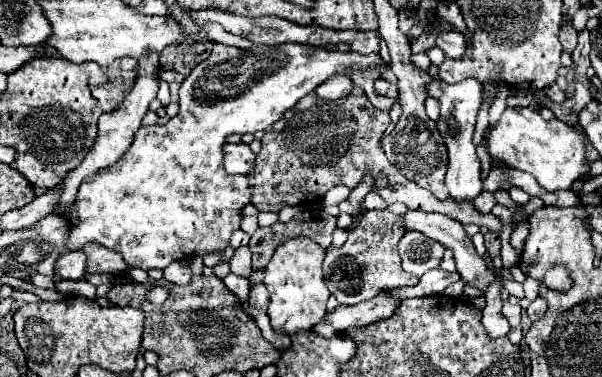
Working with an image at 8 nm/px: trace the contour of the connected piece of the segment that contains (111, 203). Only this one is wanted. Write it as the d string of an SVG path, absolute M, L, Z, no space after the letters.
M281 43L281 45L253 45L251 49L239 49L239 47L229 47L229 45L215 45L211 55L201 61L189 77L185 77L181 89L179 89L179 115L169 119L167 125L153 125L153 127L141 127L135 135L133 145L123 153L123 159L117 159L117 163L113 163L111 167L107 167L107 171L97 171L95 175L89 175L87 179L83 179L75 203L67 209L67 213L63 211L65 219L71 223L69 235L67 235L67 251L81 251L87 243L95 243L95 245L103 245L107 249L119 251L123 255L123 259L131 265L131 267L139 267L143 271L149 269L165 269L167 265L171 265L173 261L183 261L189 259L193 255L197 257L205 257L209 253L219 253L225 251L229 247L229 239L231 235L241 227L241 219L243 213L241 209L245 205L251 203L251 189L249 189L249 177L247 175L227 175L221 163L221 147L225 145L225 137L229 133L257 133L257 131L265 131L267 127L271 127L275 121L279 121L283 117L283 113L287 109L291 109L301 97L305 97L307 93L315 91L315 87L319 87L319 83L327 81L327 77L333 77L337 73L341 75L349 75L351 71L365 71L369 69L373 63L381 63L381 67L385 67L385 63L381 61L379 55L359 55L359 53L341 53L337 49L323 49L323 47L311 47L311 45L299 45L299 43Z

